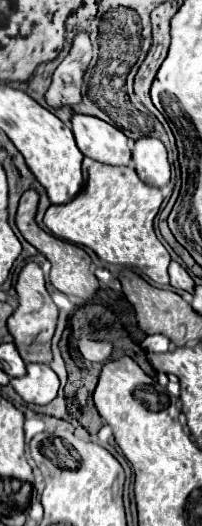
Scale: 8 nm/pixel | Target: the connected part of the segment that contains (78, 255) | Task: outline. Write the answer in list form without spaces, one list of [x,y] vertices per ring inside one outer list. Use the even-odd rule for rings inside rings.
[[[28,189],[20,197],[20,205],[18,205],[18,213],[16,213],[16,225],[18,225],[20,233],[22,233],[22,237],[30,245],[34,245],[52,263],[52,269],[50,269],[50,275],[48,275],[50,283],[54,285],[54,289],[58,289],[64,295],[90,299],[98,291],[98,287],[100,287],[96,275],[90,271],[90,263],[92,263],[90,255],[82,247],[78,247],[74,243],[66,243],[66,241],[46,233],[44,229],[40,229],[38,223],[36,223],[36,211],[38,211],[38,193],[34,189]]]

